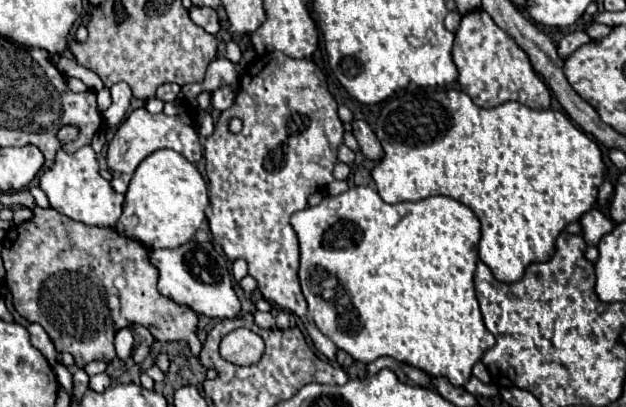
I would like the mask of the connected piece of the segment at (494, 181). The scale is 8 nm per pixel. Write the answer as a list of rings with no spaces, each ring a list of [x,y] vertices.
[[[418,89],[414,93],[402,93],[402,95],[392,97],[380,111],[380,117],[376,121],[376,137],[380,139],[380,143],[384,147],[384,159],[372,171],[372,177],[378,185],[380,197],[386,203],[402,203],[402,201],[420,201],[420,199],[434,197],[434,195],[446,195],[446,197],[452,197],[452,199],[468,205],[482,223],[482,239],[480,239],[480,245],[478,245],[478,255],[490,267],[492,275],[502,283],[518,281],[524,275],[524,271],[530,263],[550,261],[552,255],[554,255],[558,235],[564,231],[564,227],[568,223],[580,221],[582,215],[586,215],[590,209],[596,207],[598,189],[608,179],[608,169],[602,161],[602,151],[600,151],[598,143],[592,141],[588,135],[584,135],[584,131],[580,131],[562,111],[530,109],[522,103],[512,103],[512,101],[502,103],[498,107],[492,107],[492,109],[482,109],[482,107],[474,105],[474,101],[466,93],[462,93],[460,89],[448,89],[448,91]]]

